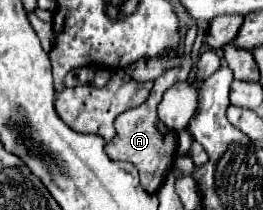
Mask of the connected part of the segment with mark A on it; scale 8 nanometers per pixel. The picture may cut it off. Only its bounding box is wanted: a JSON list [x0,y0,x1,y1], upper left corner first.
[106,26,198,192]

